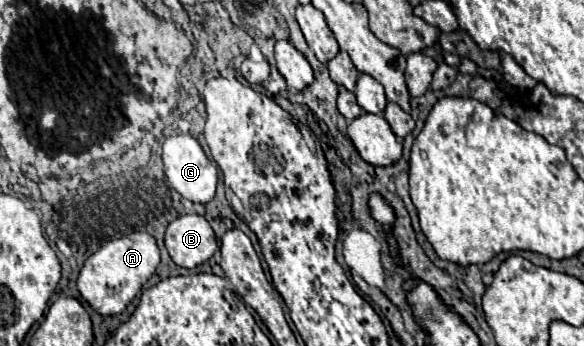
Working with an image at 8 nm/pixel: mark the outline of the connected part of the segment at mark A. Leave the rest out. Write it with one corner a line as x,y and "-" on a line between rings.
132,232
116,240
106,242
90,254
80,268
76,288
80,296
102,316
114,316
124,312
128,302
140,292
142,284
154,274
156,266
160,262
160,250
156,246
154,236
146,232

